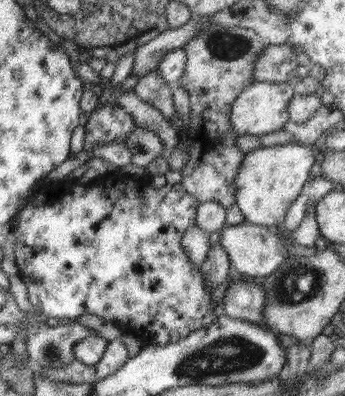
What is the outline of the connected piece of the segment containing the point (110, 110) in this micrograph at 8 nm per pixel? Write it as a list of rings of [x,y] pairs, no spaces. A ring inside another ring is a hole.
[[[114,100],[100,105],[90,113],[85,126],[84,152],[93,152],[93,146],[99,142],[122,142],[129,138],[135,129],[135,122]]]

